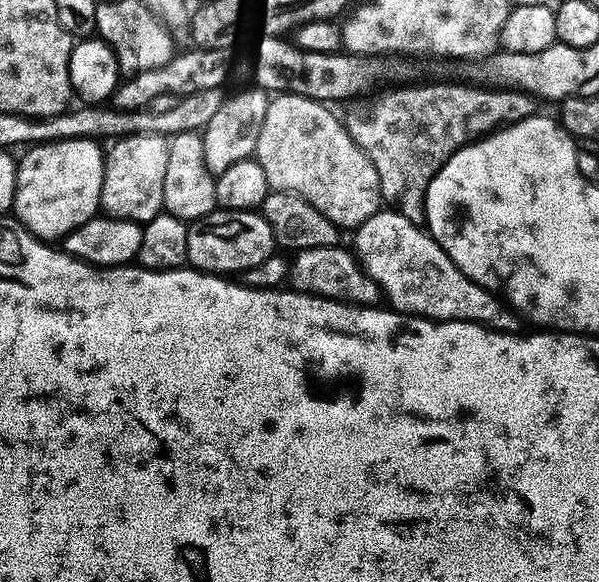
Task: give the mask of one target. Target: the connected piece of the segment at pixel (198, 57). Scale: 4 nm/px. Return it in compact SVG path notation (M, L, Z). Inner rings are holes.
M190 48L184 54L176 53L169 64L161 64L161 68L149 68L149 72L132 74L120 81L114 95L113 106L117 110L141 110L150 107L151 101L157 96L174 94L182 96L189 92L202 92L205 88L217 88L226 83L226 78L234 72L234 49L205 50Z

